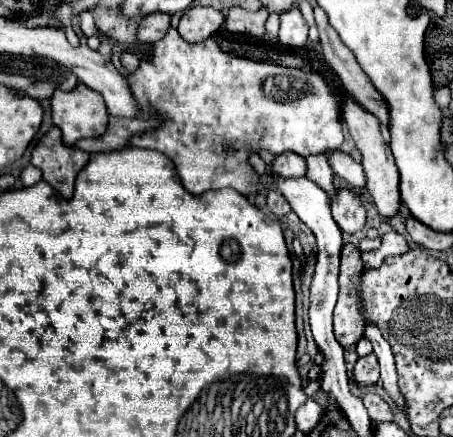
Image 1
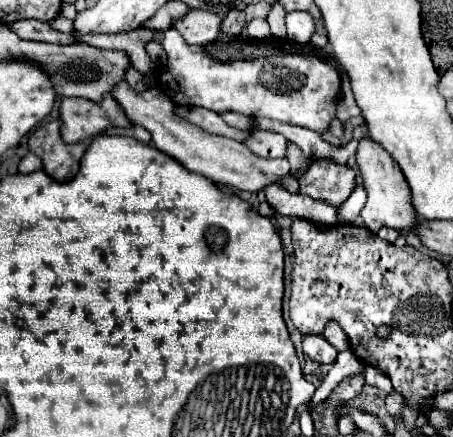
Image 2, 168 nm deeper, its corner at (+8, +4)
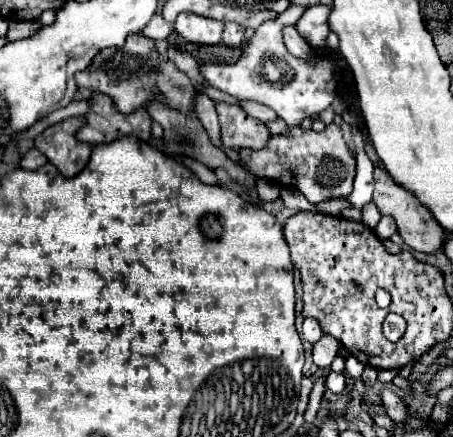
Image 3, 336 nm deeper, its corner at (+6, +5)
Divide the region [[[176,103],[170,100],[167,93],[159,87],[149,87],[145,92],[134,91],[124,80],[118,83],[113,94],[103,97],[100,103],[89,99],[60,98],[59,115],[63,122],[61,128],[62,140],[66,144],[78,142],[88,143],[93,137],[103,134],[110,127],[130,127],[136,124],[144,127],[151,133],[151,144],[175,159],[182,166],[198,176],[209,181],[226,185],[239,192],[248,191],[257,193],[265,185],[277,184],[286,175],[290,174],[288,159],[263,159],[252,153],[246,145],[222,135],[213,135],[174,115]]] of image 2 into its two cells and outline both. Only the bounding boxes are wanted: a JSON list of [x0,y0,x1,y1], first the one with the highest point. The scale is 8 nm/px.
[[113,80,290,193],[59,94,130,144]]

